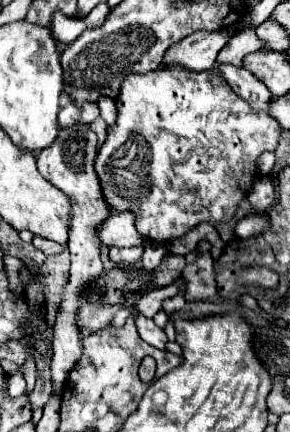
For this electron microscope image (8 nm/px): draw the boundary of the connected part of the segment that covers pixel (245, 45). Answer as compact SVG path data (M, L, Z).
M245 16L245 24L243 28L227 42L227 46L223 46L223 50L219 52L217 62L221 64L233 64L233 66L243 66L243 58L251 52L257 52L263 48L263 40L257 38L255 30L249 24L249 16Z

